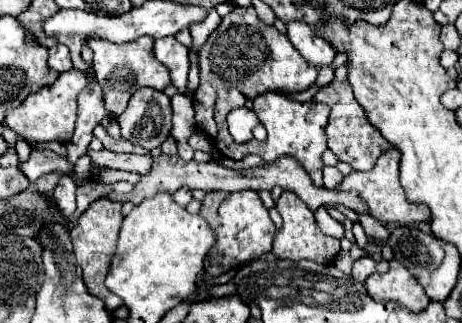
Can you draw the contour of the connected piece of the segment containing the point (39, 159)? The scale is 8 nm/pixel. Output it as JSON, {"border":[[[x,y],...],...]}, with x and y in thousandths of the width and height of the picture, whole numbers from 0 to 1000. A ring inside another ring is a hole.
{"border":[[[69,461],[65,474],[65,492],[61,498],[43,498],[39,505],[39,523],[74,567],[82,548],[108,536],[108,529],[139,529],[147,542],[156,542],[156,511],[121,480],[117,467],[104,467],[104,461]]]}

